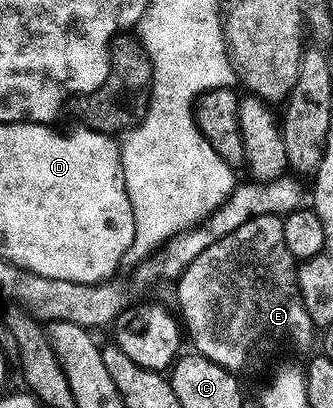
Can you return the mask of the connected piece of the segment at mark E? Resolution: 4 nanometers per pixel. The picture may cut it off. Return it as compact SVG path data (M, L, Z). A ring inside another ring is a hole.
M264 216L239 226L235 234L227 234L227 238L215 242L211 250L203 250L203 254L199 254L193 265L179 277L179 316L188 343L189 340L193 343L192 351L215 362L215 366L223 366L223 370L228 372L257 372L284 348L307 347L315 335L311 314L307 314L307 306L303 306L303 298L299 294L299 261L287 248L284 224L282 217Z

